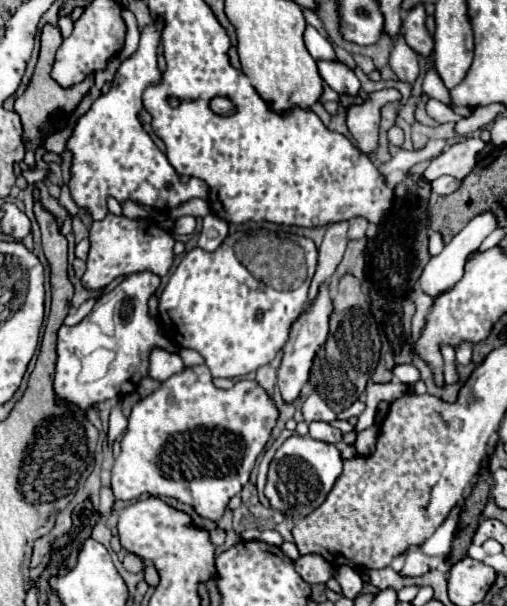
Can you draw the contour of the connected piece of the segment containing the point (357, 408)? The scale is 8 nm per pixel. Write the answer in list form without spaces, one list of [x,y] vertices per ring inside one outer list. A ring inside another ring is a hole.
[[[356,400],[349,408],[337,415],[337,418],[348,420],[351,417],[359,417],[365,410],[365,403]]]

